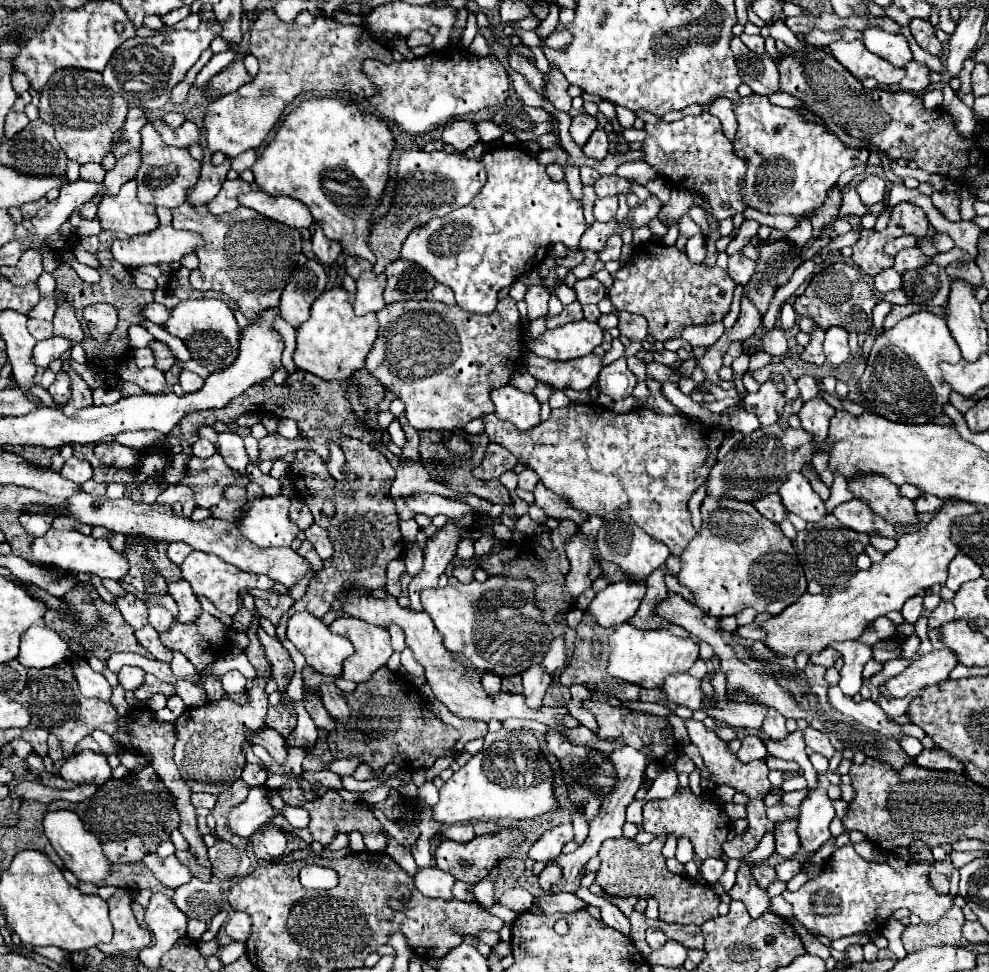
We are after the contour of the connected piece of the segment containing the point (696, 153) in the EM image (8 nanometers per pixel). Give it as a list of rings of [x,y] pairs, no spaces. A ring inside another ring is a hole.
[[[637,111],[635,115],[645,121],[647,137],[643,139],[641,151],[643,161],[653,171],[657,171],[677,189],[703,195],[719,221],[735,217],[737,213],[743,213],[747,209],[739,185],[739,179],[747,173],[747,163],[735,153],[733,143],[723,135],[719,119],[711,117],[711,113],[707,111],[703,111],[697,117],[687,115],[673,123],[665,123],[651,111]]]

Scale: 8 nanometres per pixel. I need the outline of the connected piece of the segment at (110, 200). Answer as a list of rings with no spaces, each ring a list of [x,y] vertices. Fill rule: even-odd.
[[[127,181],[117,195],[105,197],[99,203],[97,219],[103,231],[117,231],[129,237],[153,231],[159,225],[155,207],[137,199],[135,181]]]

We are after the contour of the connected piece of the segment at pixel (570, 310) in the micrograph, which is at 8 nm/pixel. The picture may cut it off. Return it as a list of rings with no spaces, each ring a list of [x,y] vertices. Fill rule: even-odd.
[[[573,301],[571,305],[563,307],[563,313],[561,315],[555,315],[555,317],[547,317],[547,327],[553,329],[553,327],[559,327],[559,325],[565,325],[565,323],[571,323],[571,321],[579,321],[583,319],[583,311],[581,311],[581,303],[579,301]]]

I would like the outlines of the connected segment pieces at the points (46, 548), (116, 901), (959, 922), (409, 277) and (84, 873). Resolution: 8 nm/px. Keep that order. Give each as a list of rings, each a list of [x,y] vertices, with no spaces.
[[[49,529],[45,537],[37,537],[31,545],[33,561],[41,565],[53,565],[61,567],[65,571],[79,571],[79,573],[95,573],[99,577],[109,577],[109,579],[123,579],[129,571],[129,563],[121,553],[115,553],[109,545],[107,539],[93,539],[87,537],[79,531],[59,531],[59,529]]]
[[[117,889],[109,903],[109,917],[113,923],[113,939],[111,943],[99,943],[97,949],[103,953],[125,953],[133,949],[143,949],[151,943],[151,933],[143,929],[131,911],[131,891]]]
[[[953,905],[935,923],[907,925],[907,929],[901,935],[905,951],[913,953],[919,947],[927,947],[927,945],[935,945],[935,943],[959,943],[961,941],[961,927],[963,927],[963,923],[965,923],[963,911]]]
[[[397,259],[395,263],[385,267],[387,275],[387,287],[383,291],[383,299],[387,305],[397,301],[409,301],[409,299],[425,299],[427,291],[437,283],[423,271],[421,267],[415,267],[415,263],[407,263],[405,259]]]
[[[53,811],[53,813],[47,813],[45,819],[43,819],[43,827],[45,827],[45,835],[51,841],[53,849],[59,853],[59,857],[65,863],[65,867],[79,881],[99,885],[101,881],[105,881],[107,877],[111,877],[113,863],[105,857],[103,849],[101,849],[101,841],[83,827],[81,819],[75,813],[71,813],[71,811]]]

